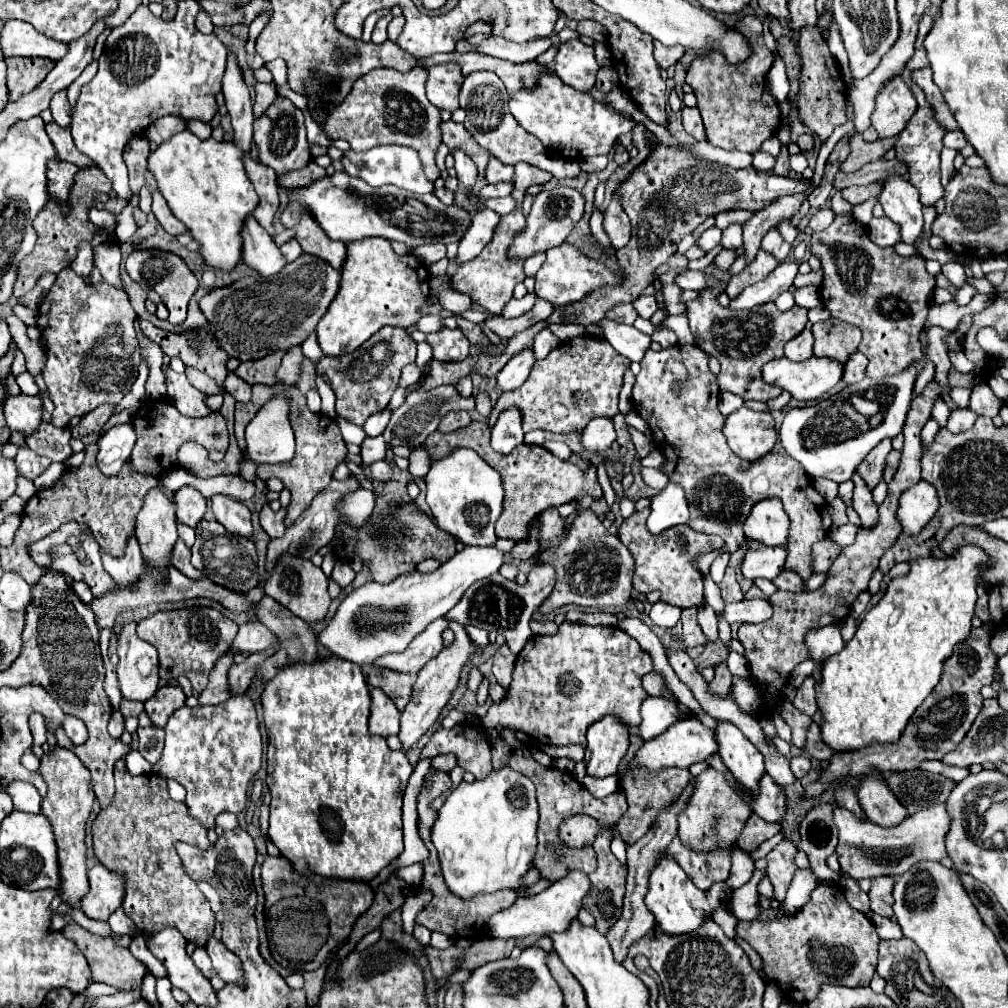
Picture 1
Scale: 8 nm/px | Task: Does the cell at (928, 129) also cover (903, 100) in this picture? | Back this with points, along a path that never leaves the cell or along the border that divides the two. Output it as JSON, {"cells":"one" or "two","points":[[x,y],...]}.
{"cells":"two","points":[[897,136],[906,128],[906,125],[916,114],[918,108],[918,102],[912,88]]}

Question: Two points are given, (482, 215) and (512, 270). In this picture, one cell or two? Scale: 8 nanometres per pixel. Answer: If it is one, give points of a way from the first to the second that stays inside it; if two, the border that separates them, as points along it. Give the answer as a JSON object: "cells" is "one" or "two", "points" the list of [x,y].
{"cells":"two","points":[[461,266],[475,259],[482,252],[482,249],[492,241],[497,226],[500,224],[501,216]]}

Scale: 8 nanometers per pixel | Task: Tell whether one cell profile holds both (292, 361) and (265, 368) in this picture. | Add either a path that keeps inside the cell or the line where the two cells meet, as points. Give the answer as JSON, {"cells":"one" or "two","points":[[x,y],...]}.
{"cells":"two","points":[[277,383],[277,378],[275,378],[275,372],[280,368],[281,360],[282,357],[285,355],[285,351]]}

